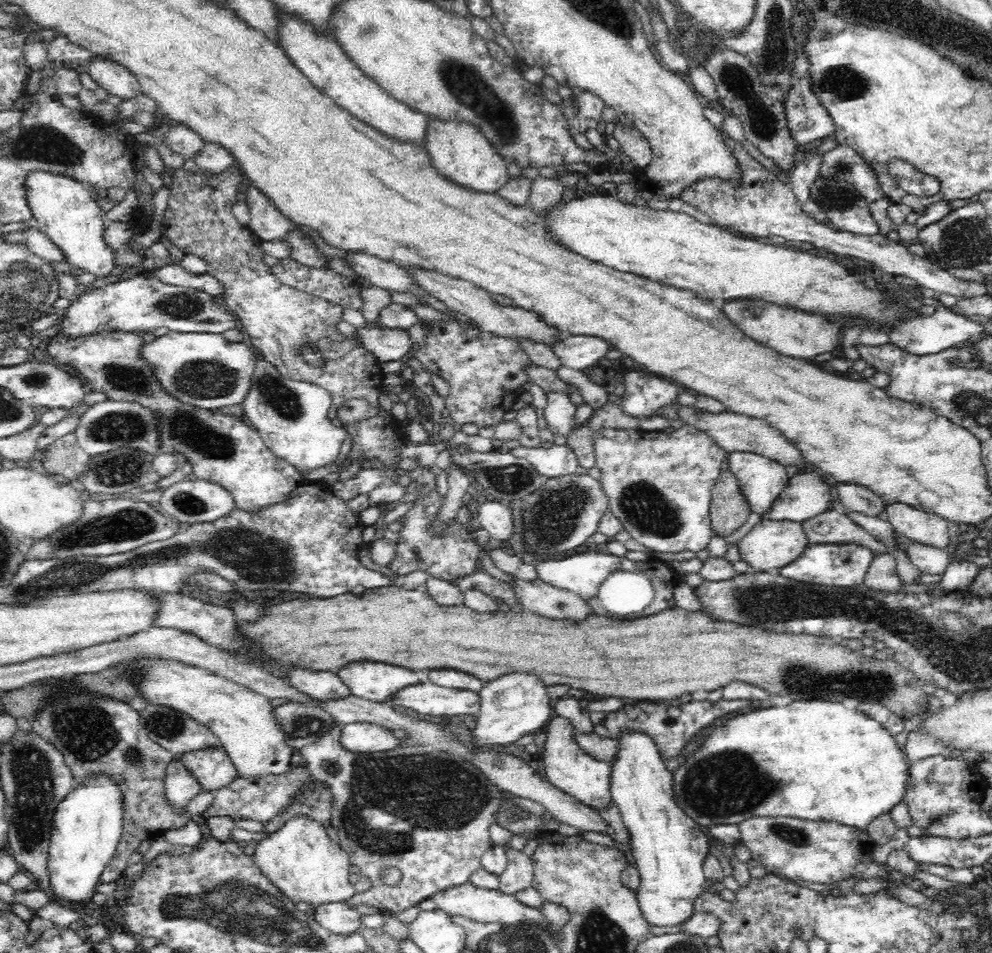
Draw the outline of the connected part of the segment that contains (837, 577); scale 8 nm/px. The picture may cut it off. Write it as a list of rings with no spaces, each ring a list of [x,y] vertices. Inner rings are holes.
[[[854,542],[808,544],[804,552],[789,566],[782,568],[780,573],[786,578],[798,582],[814,583],[828,587],[852,588],[863,584],[875,556],[870,548]]]

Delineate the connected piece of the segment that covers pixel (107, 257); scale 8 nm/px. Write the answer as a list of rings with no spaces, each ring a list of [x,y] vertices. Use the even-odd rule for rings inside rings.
[[[27,172],[23,180],[23,199],[30,209],[33,225],[66,253],[70,264],[99,278],[110,274],[114,268],[113,255],[102,238],[102,227],[106,223],[104,210],[98,200],[92,199],[87,185],[58,173]]]

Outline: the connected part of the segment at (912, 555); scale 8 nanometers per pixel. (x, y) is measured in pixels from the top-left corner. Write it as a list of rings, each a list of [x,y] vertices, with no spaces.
[[[908,542],[904,552],[914,568],[929,574],[942,574],[951,562],[946,549],[926,543]]]

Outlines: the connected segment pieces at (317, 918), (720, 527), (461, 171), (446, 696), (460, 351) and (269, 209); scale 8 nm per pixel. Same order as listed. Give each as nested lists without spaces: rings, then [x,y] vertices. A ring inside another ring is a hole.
[[[346,901],[318,904],[312,910],[313,920],[329,932],[346,934],[361,929],[361,915]]]
[[[724,469],[717,479],[712,490],[712,500],[709,508],[709,518],[711,534],[718,538],[728,538],[732,536],[738,528],[744,526],[744,522],[750,511],[745,507],[738,484],[734,477]]]
[[[428,119],[427,155],[438,174],[450,184],[477,192],[477,194],[497,194],[510,179],[506,162],[490,146],[489,142],[473,128],[455,122],[435,122]]]
[[[432,682],[412,683],[396,689],[381,704],[392,709],[416,710],[432,716],[446,714],[474,714],[479,712],[479,694],[470,690],[442,687]]]
[[[437,316],[421,322],[424,328],[424,342],[415,346],[414,356],[420,360],[424,371],[435,373],[448,384],[446,394],[442,396],[448,417],[452,418],[456,429],[464,426],[476,426],[479,430],[490,430],[504,421],[504,416],[512,410],[516,399],[533,384],[528,370],[534,365],[526,349],[517,340],[508,340],[484,332],[476,323],[462,320],[462,316]]]
[[[253,183],[243,192],[251,215],[248,227],[262,241],[281,240],[286,231],[296,225],[280,214],[268,196]]]

